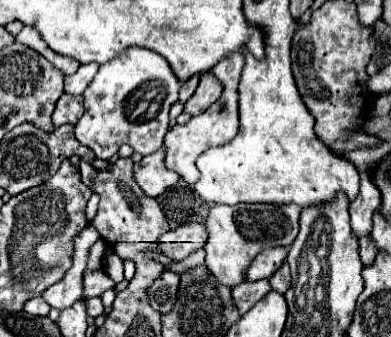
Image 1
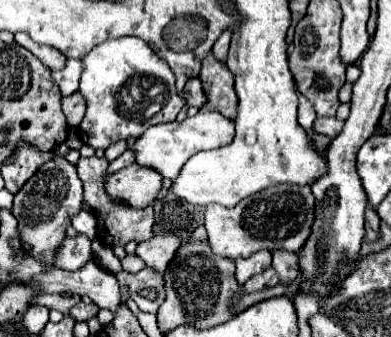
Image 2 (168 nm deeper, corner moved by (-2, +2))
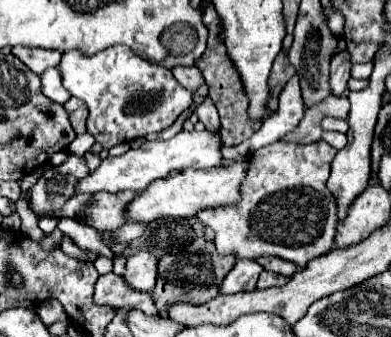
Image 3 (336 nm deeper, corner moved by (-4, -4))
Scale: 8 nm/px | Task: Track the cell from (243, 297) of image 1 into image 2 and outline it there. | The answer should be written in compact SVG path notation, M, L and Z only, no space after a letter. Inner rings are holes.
M268 268L268 270L252 276L252 278L244 284L244 290L246 290L246 292L256 292L256 290L262 290L262 288L270 288L270 286L276 286L278 280L280 280L278 274L276 274L272 268Z

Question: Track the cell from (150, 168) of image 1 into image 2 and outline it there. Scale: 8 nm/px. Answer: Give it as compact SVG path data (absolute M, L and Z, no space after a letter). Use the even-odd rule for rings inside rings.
M136 164L108 176L104 188L110 200L128 204L130 208L146 208L156 200L162 186L162 176L152 168L138 168Z

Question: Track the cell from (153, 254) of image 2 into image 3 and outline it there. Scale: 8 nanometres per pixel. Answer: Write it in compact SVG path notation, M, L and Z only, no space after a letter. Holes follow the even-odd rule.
M138 252L128 258L124 278L134 290L152 292L156 276L158 276L158 258L152 252Z

